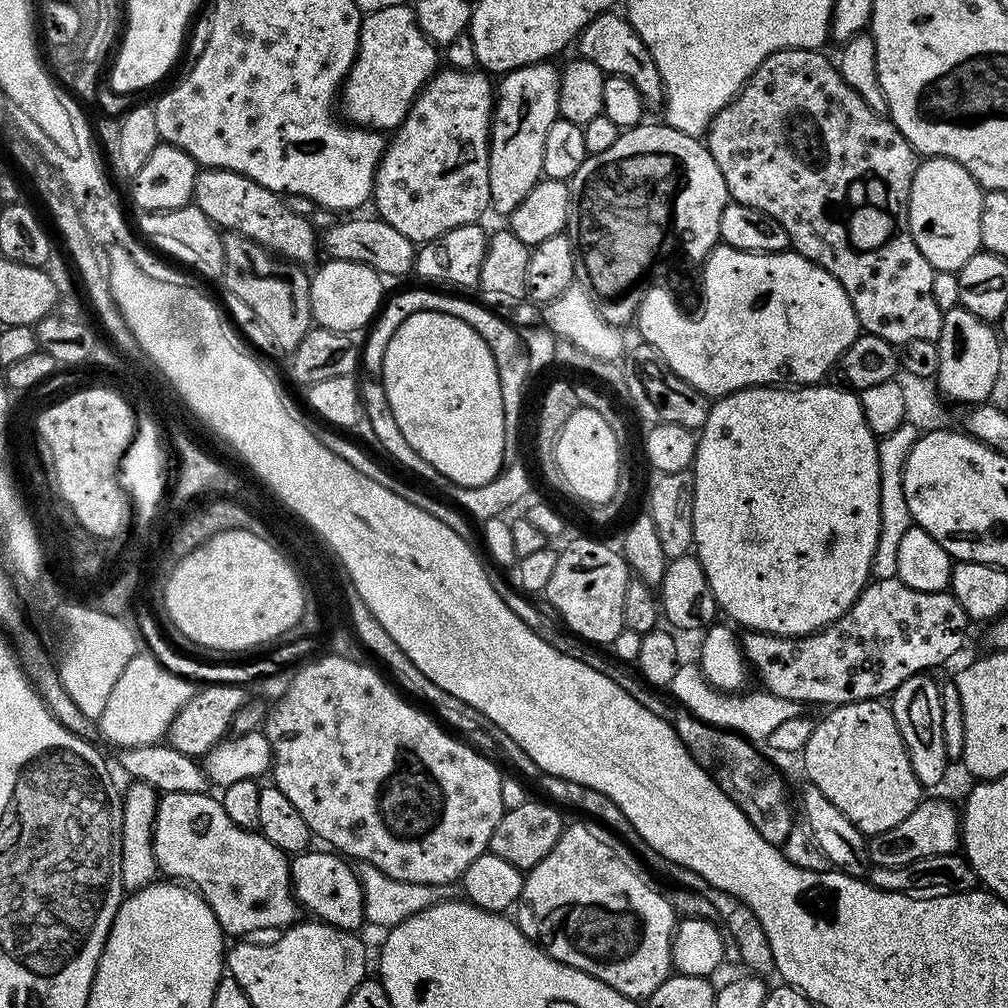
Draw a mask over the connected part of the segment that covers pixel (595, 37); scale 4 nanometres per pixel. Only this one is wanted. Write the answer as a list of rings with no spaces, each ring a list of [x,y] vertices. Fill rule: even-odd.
[[[619,11],[603,12],[601,16],[595,16],[578,37],[580,44],[579,55],[583,59],[594,62],[594,66],[601,68],[610,76],[630,78],[634,86],[638,86],[638,94],[642,94],[645,105],[656,106],[664,103],[664,83],[658,74],[658,66],[654,66],[654,58],[650,50],[642,42],[642,38],[632,29],[630,23]]]

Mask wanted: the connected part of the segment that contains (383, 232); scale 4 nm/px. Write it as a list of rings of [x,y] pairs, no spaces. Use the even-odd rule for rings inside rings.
[[[356,214],[351,218],[337,219],[328,228],[323,229],[323,251],[325,248],[325,250],[329,252],[327,255],[334,260],[349,260],[350,262],[358,262],[359,264],[370,266],[384,278],[389,278],[388,276],[404,276],[407,272],[411,273],[416,266],[417,245],[413,244],[410,238],[406,238],[406,234],[394,230],[394,226],[390,226],[375,215],[372,215],[373,217],[360,215],[364,214]]]

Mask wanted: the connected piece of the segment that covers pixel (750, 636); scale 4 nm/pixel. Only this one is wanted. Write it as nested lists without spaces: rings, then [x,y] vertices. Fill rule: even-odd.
[[[889,578],[889,580],[873,579],[864,587],[862,594],[854,602],[854,606],[850,606],[850,610],[846,614],[842,614],[842,618],[838,618],[834,623],[821,628],[819,632],[812,632],[808,636],[799,638],[789,638],[787,636],[771,636],[765,632],[745,631],[743,633],[744,636],[742,636],[742,647],[744,658],[748,661],[755,679],[757,676],[764,683],[761,684],[763,691],[774,694],[778,698],[796,700],[801,706],[808,706],[808,704],[835,706],[838,704],[849,704],[855,700],[880,700],[881,698],[891,697],[896,688],[902,686],[902,682],[906,682],[906,678],[927,673],[929,670],[932,670],[928,668],[936,668],[939,664],[946,663],[951,656],[958,655],[960,647],[964,644],[964,635],[967,634],[968,627],[970,627],[968,615],[964,613],[962,606],[958,606],[958,598],[954,598],[951,591],[923,592],[922,590],[914,590],[895,578]]]

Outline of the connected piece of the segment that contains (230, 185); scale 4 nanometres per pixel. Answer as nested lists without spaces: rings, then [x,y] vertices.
[[[200,168],[196,173],[192,199],[196,208],[202,210],[217,228],[250,238],[277,257],[308,266],[316,256],[316,248],[318,252],[318,232],[311,219],[294,214],[277,193],[242,174]]]

